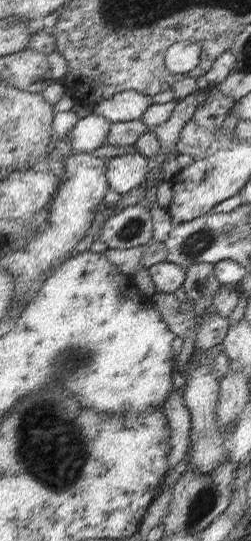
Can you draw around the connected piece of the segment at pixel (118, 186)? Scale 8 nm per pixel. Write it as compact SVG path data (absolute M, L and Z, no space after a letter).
M139 151L113 157L108 167L108 178L112 188L120 193L138 189L148 179L151 171L150 158Z

